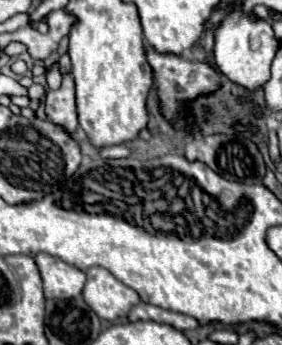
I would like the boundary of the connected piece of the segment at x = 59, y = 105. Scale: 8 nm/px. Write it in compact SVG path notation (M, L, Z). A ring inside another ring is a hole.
M64 75L62 87L58 91L46 93L46 113L50 121L62 125L68 133L76 131L76 97L74 97L74 81L70 75Z

